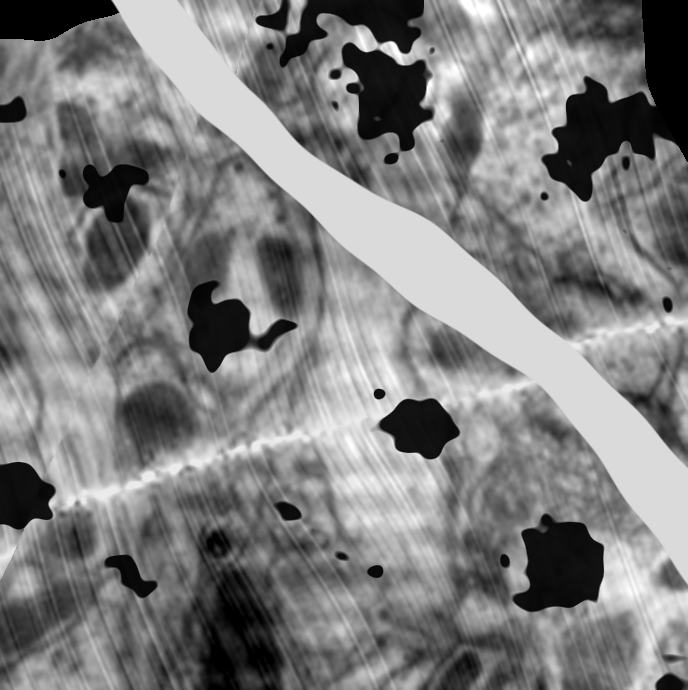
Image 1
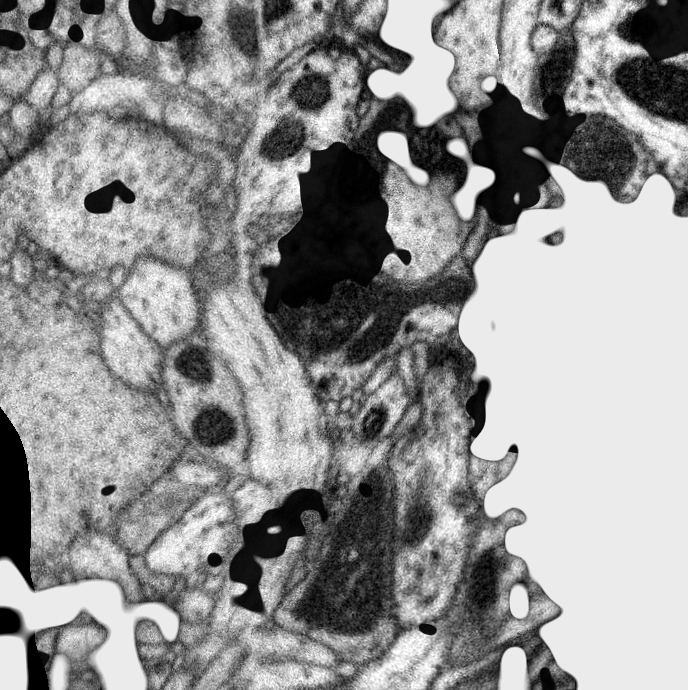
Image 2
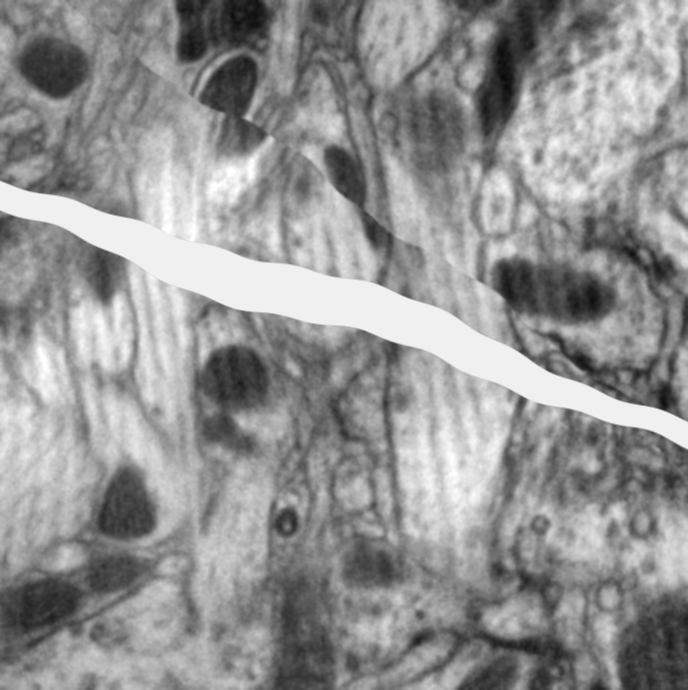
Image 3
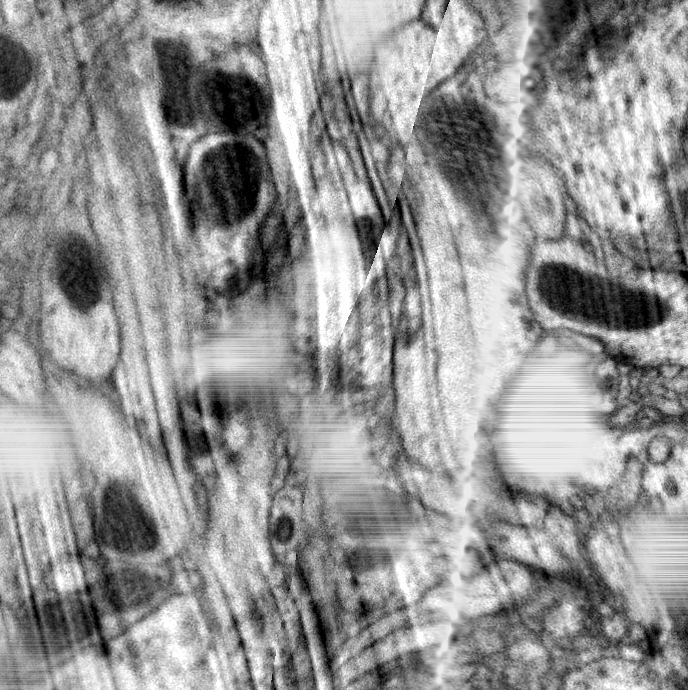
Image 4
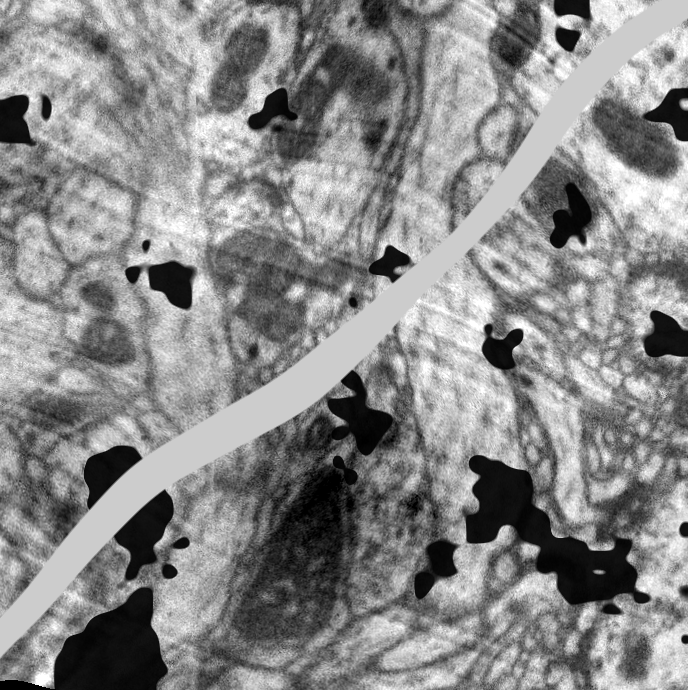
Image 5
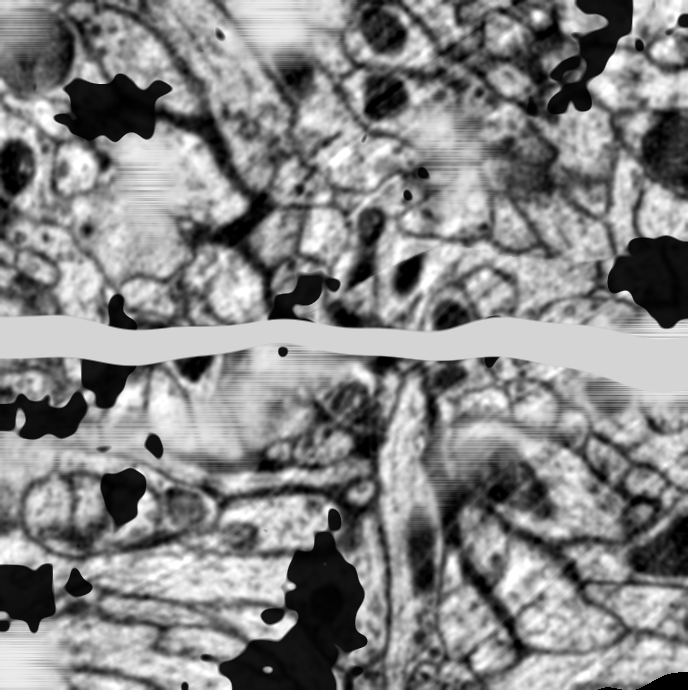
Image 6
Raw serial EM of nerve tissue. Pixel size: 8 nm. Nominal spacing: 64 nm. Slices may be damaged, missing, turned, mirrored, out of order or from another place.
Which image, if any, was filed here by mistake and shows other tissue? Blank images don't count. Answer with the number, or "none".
6

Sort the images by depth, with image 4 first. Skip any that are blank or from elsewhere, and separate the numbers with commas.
4, 3, 1, 5, 2

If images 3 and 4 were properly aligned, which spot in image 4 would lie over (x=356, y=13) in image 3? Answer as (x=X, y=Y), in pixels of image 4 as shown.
(x=367, y=82)

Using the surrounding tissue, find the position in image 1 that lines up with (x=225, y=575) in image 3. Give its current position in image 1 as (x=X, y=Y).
(x=158, y=596)

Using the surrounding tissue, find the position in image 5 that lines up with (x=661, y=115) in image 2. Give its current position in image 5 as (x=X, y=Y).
(x=634, y=174)

